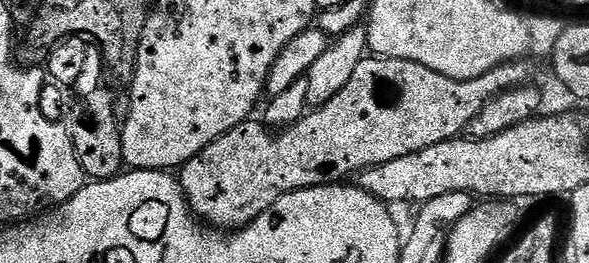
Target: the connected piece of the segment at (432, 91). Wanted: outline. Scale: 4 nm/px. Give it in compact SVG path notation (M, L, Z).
M364 58L357 70L353 70L353 78L349 78L341 94L320 108L308 111L286 130L272 134L263 122L249 119L221 134L221 138L205 146L201 154L178 169L177 179L187 198L188 209L194 215L196 212L205 223L212 224L215 230L242 230L262 212L268 212L282 196L306 188L321 188L325 184L338 185L354 172L362 174L385 162L393 162L446 140L462 137L494 96L508 92L510 88L522 88L528 83L527 68L523 64L501 64L481 77L457 81L413 61Z

